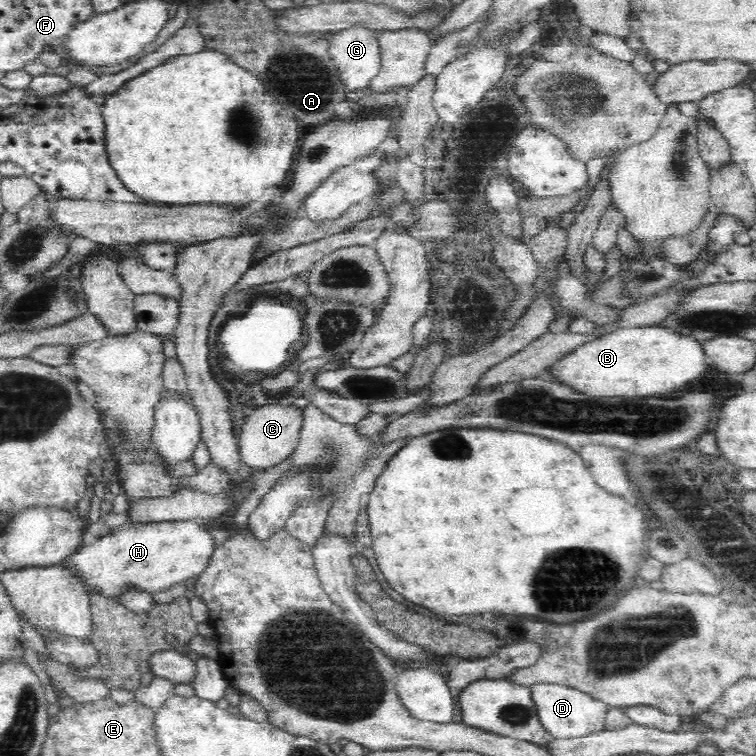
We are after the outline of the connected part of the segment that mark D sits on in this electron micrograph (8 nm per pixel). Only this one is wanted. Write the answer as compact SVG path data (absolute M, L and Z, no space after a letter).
M536 683L530 687L540 722L555 740L579 739L605 729L605 720L609 710L605 702L564 685Z

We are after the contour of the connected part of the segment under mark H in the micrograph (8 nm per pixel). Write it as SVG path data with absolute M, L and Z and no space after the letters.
M176 520L158 524L124 524L116 532L110 532L85 544L76 554L72 554L65 564L72 564L76 571L82 573L88 583L92 583L92 594L104 593L115 598L114 591L124 585L134 585L148 592L158 592L179 582L191 582L206 570L216 548L214 536L206 530L199 520Z

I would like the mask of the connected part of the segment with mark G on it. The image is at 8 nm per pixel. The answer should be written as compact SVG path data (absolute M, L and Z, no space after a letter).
M355 26L346 30L339 30L329 35L330 56L335 61L336 66L340 69L340 79L348 90L367 90L370 81L378 76L381 67L381 52L379 43L379 32Z

